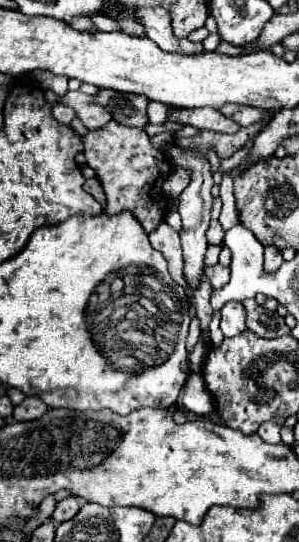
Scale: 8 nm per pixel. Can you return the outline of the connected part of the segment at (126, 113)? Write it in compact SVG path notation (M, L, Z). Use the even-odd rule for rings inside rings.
M101 89L93 99L99 105L103 105L121 125L137 127L137 129L145 129L149 125L147 119L149 99L145 99L143 95L125 95L119 91Z

